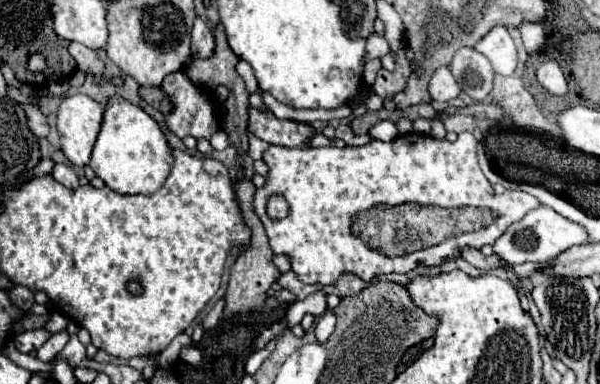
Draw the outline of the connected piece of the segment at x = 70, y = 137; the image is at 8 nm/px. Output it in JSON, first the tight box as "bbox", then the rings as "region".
{"bbox":[57,94,103,166],"region":[[[85,94],[65,96],[59,114],[57,130],[61,136],[61,150],[73,166],[87,166],[91,150],[103,124],[103,106]]]}

